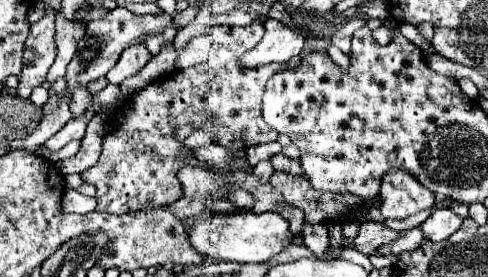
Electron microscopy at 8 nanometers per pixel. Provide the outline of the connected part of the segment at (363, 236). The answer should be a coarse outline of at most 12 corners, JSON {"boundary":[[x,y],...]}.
{"boundary":[[362,222],[354,246],[370,256],[398,240],[382,222]]}

